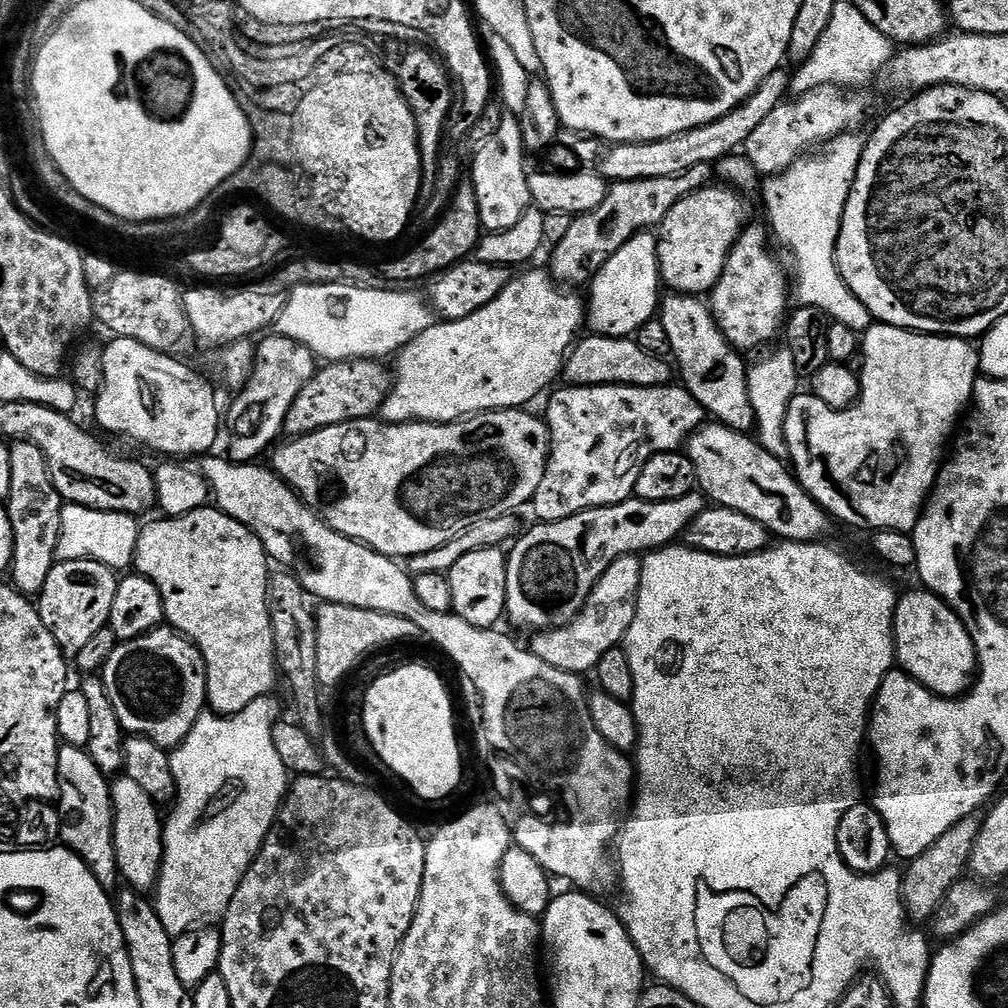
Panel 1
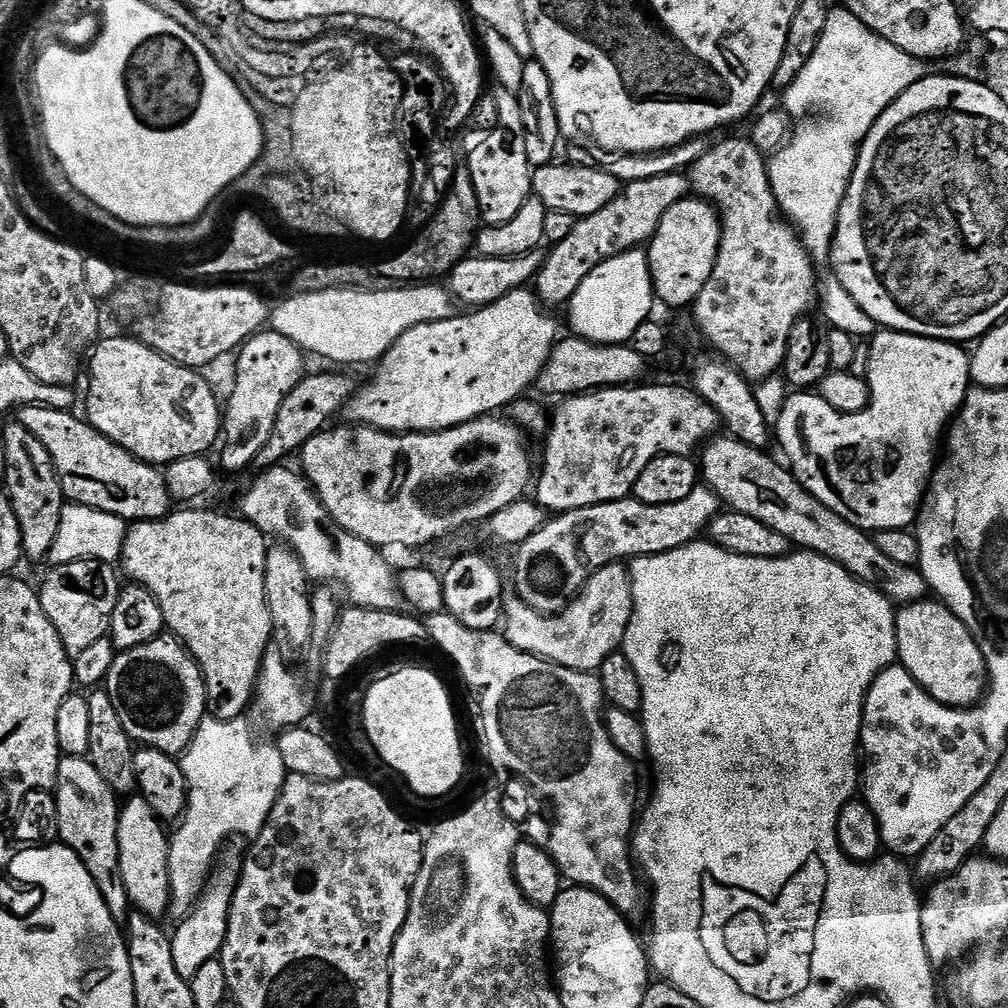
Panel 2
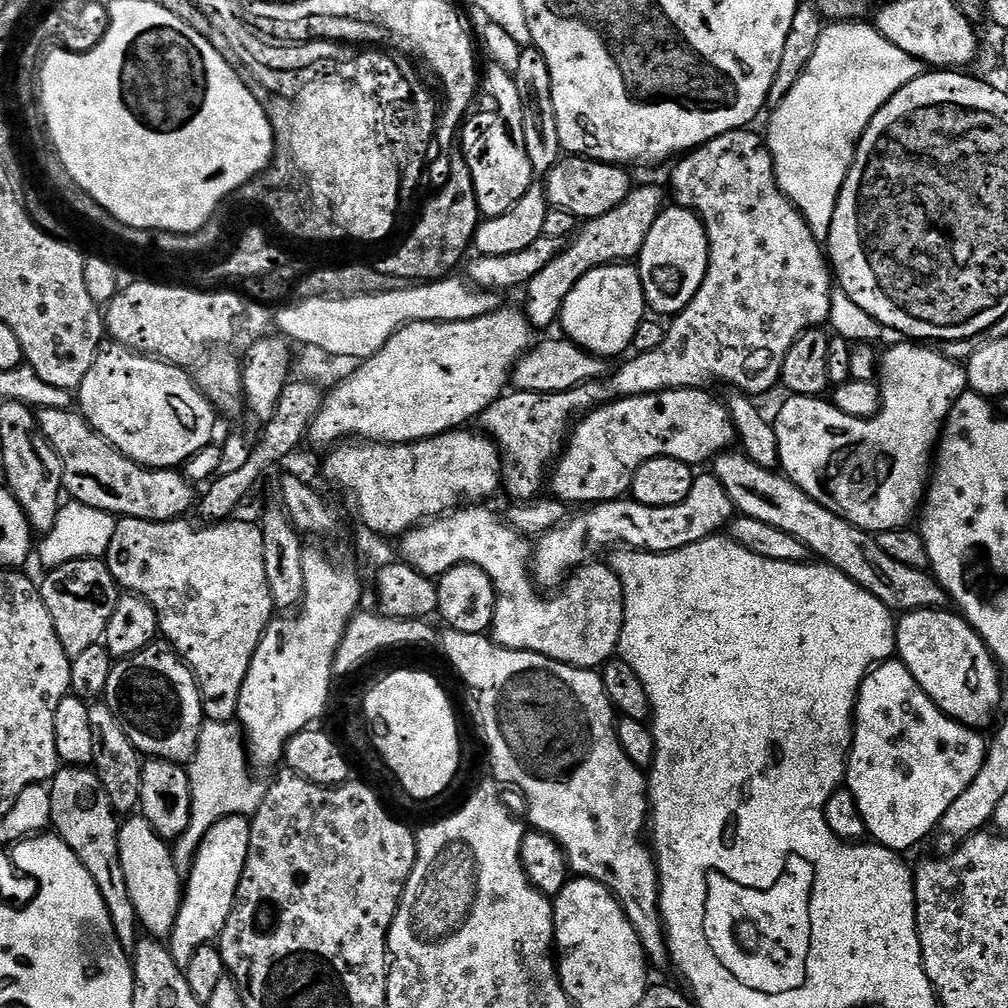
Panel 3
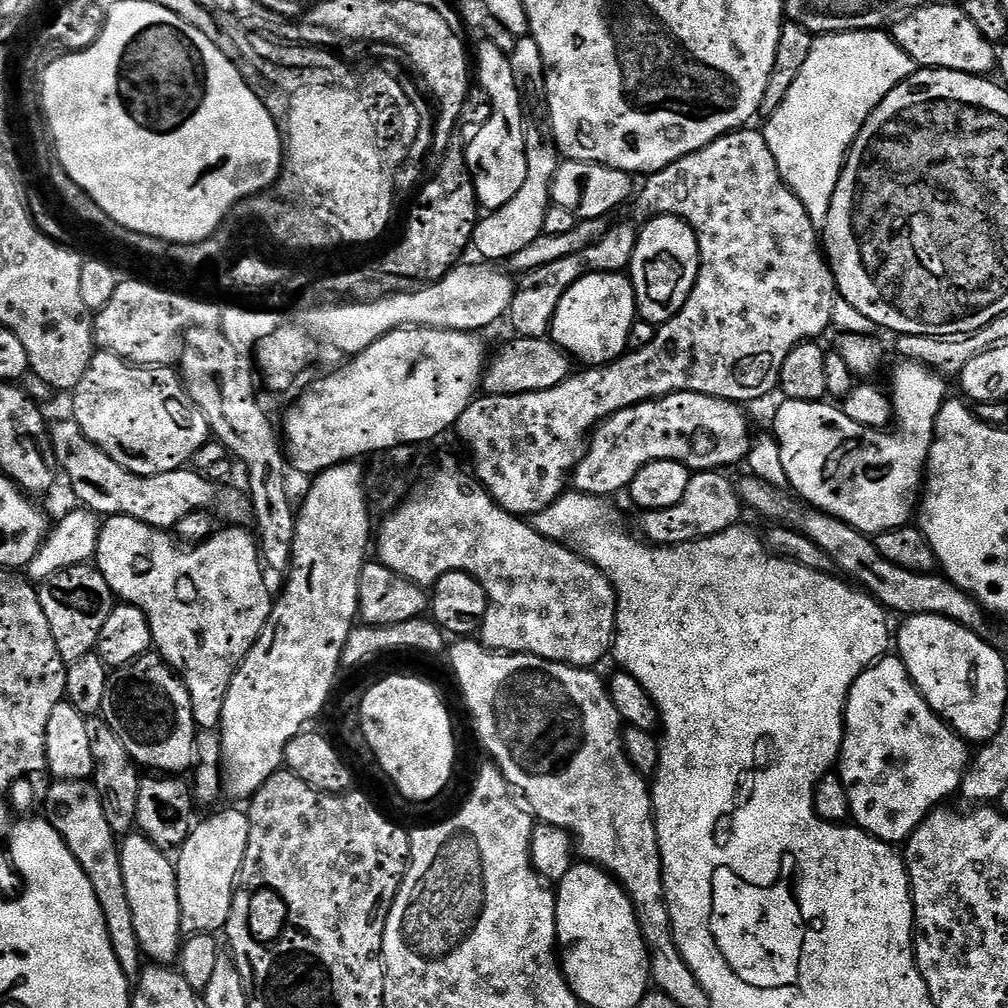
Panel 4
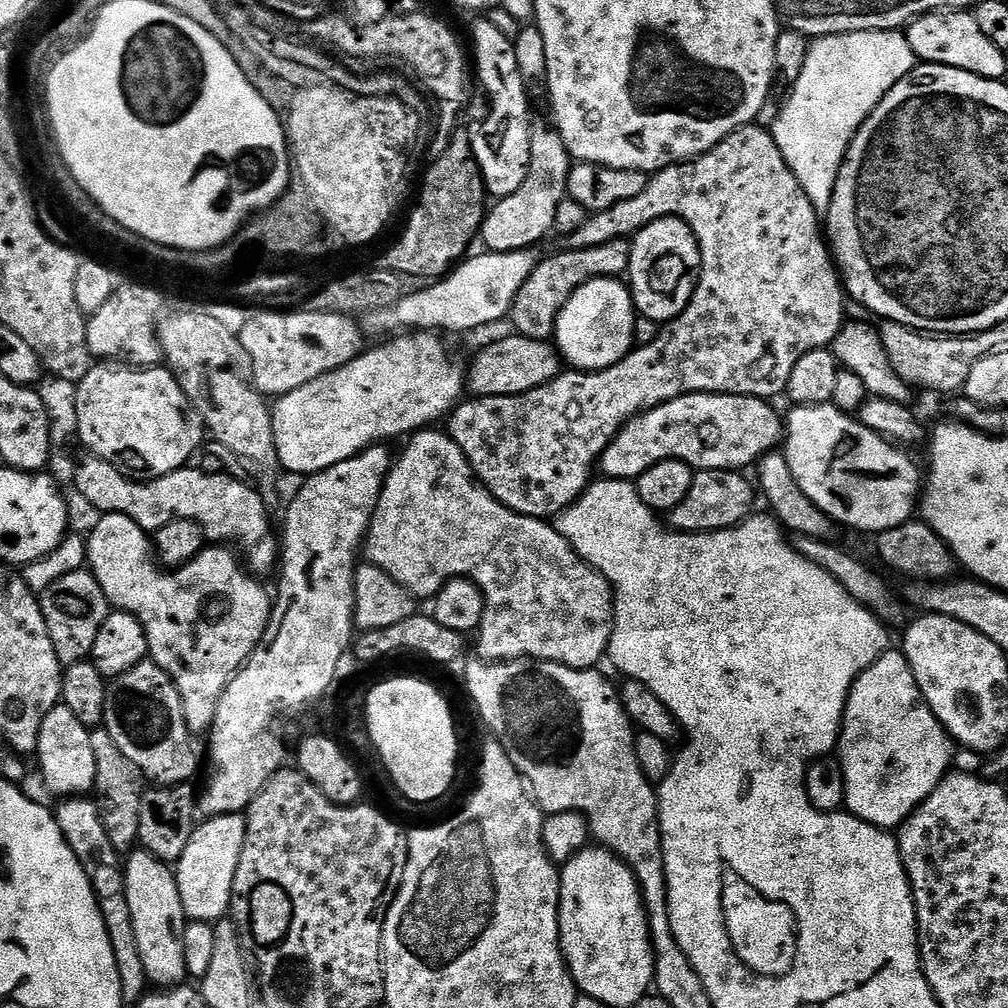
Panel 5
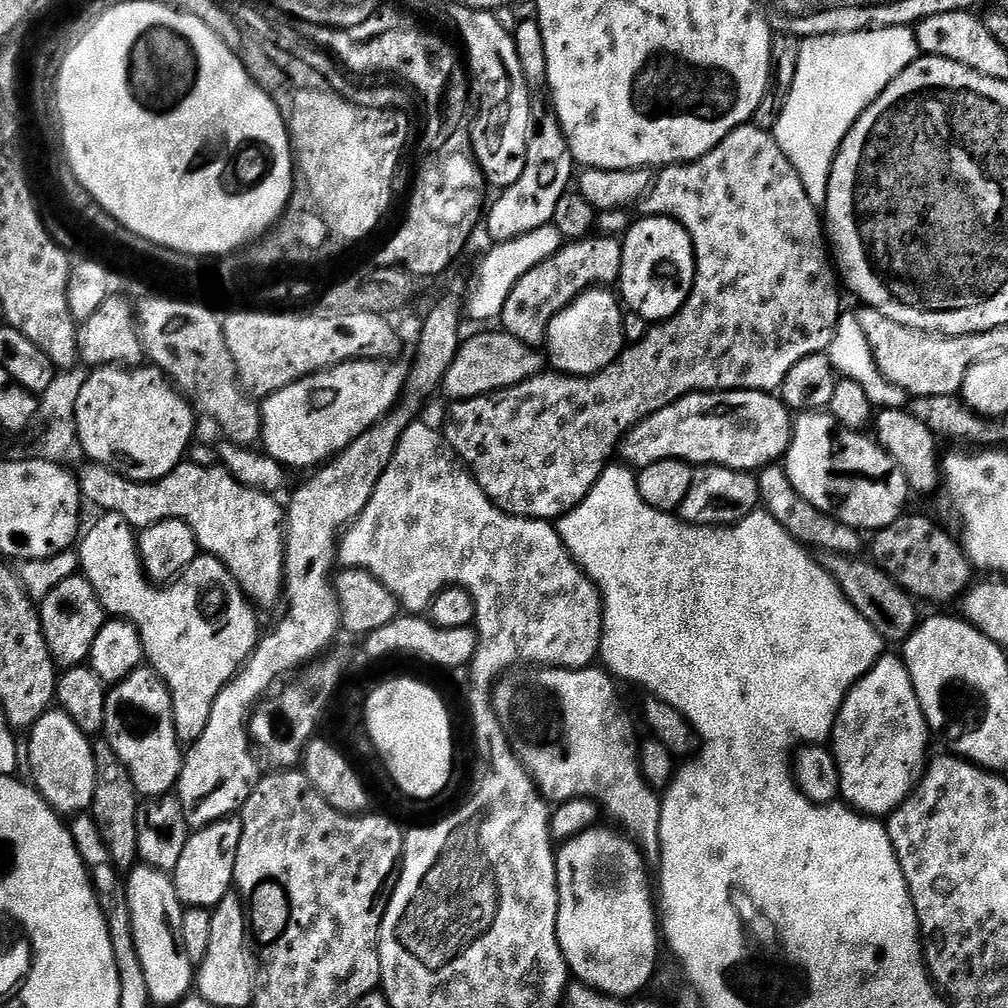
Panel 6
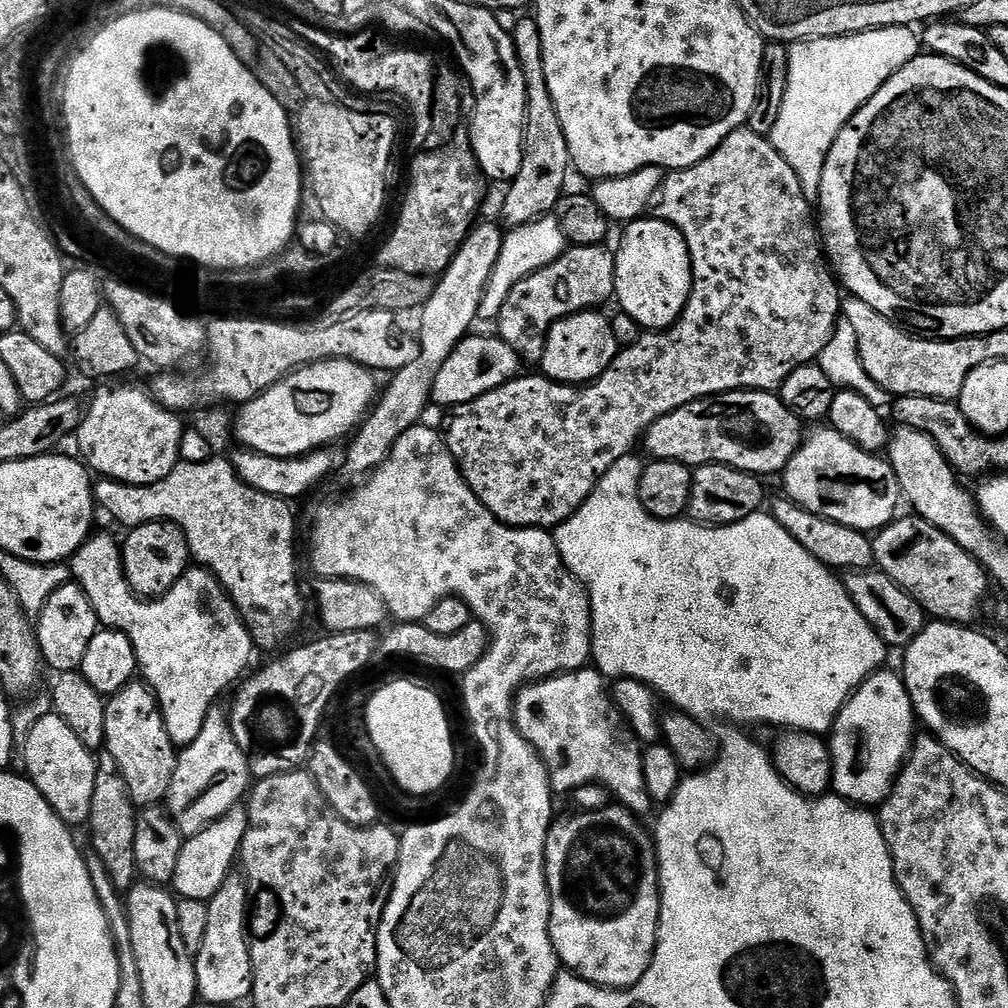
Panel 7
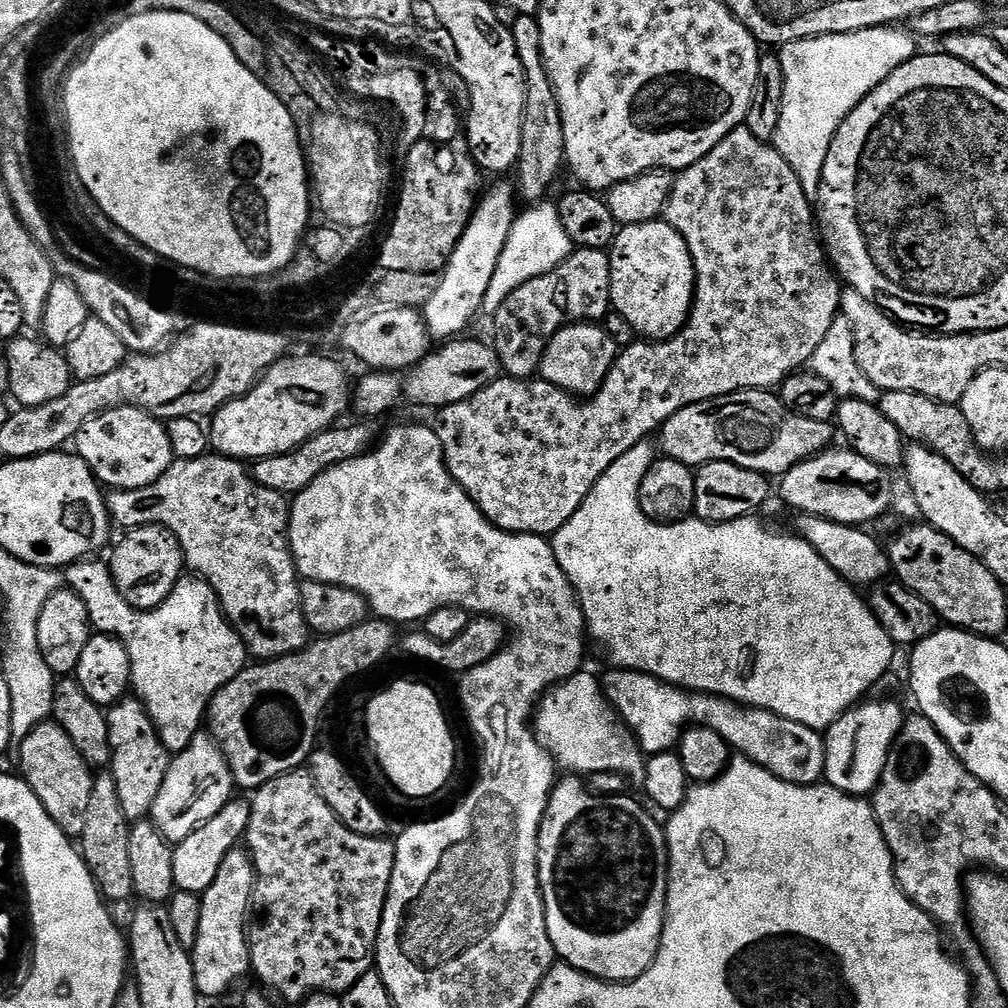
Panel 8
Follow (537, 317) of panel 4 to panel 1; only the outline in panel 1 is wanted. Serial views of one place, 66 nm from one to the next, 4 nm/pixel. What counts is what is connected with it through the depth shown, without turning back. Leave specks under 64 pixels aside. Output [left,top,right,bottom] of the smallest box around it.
[550,164,714,286]

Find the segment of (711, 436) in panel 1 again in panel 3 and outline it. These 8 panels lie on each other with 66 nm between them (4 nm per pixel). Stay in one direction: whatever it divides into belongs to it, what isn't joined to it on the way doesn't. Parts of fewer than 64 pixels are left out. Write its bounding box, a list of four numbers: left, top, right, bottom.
[714,450,946,613]

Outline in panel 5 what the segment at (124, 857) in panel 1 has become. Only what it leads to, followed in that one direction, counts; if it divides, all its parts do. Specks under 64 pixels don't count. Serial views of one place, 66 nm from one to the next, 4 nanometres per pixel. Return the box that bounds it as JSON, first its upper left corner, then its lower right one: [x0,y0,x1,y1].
[124,850,188,989]

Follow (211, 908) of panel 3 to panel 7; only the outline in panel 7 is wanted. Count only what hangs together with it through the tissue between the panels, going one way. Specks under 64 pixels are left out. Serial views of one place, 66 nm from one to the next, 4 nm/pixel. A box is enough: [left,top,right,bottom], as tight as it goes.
[171,806,248,901]

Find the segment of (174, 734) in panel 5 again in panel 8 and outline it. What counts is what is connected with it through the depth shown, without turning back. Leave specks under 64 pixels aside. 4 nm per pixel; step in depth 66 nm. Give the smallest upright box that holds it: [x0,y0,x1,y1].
[107,695,170,822]

